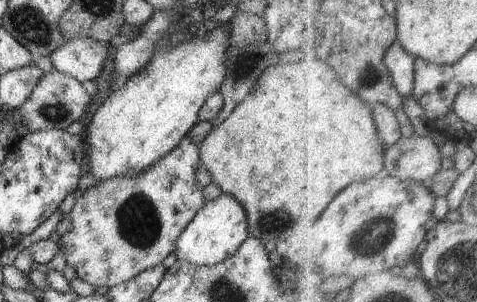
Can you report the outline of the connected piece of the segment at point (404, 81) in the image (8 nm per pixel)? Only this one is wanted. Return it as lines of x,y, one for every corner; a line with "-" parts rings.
399,41
396,42
387,54
384,61
393,73
396,85
404,97
414,97
413,91
416,83
415,65
417,58
410,53

